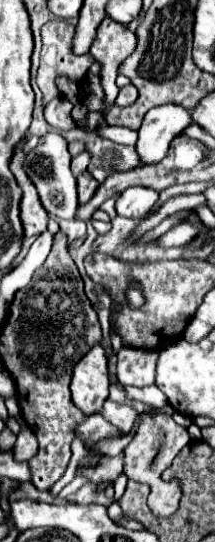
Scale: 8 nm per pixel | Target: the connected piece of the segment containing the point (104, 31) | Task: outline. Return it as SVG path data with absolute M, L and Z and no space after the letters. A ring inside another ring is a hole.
M106 17L100 23L90 53L100 63L100 79L108 105L112 105L118 95L116 87L118 67L130 55L130 51L134 51L134 47L136 47L136 35L128 31L126 25L114 23L110 17Z

